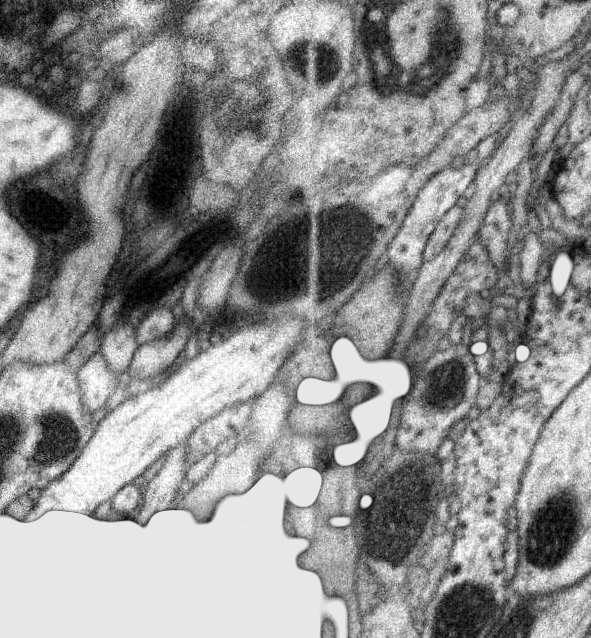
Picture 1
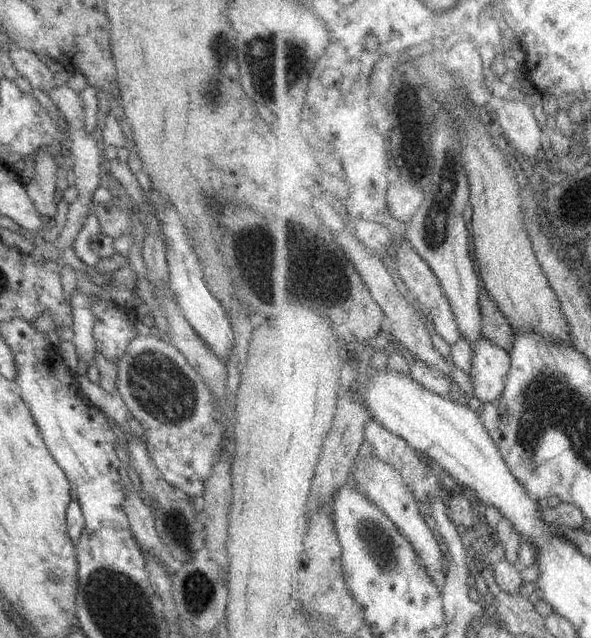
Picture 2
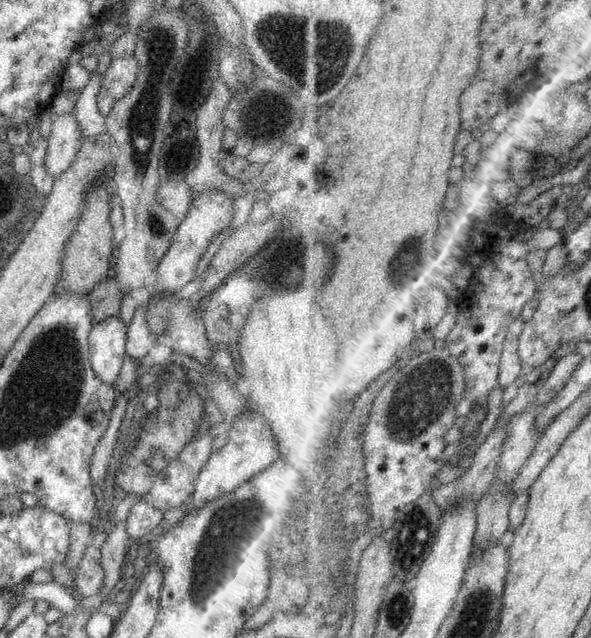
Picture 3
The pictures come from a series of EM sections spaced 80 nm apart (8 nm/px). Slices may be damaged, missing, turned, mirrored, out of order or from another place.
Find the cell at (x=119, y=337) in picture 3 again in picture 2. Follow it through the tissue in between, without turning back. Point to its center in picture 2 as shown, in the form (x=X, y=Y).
(x=490, y=362)

